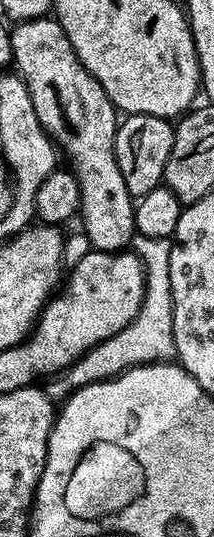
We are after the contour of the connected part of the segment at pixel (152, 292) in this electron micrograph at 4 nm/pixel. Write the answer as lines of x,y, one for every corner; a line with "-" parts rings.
136,234
132,239
131,249
140,257
140,263
144,266
144,303
142,308
138,312
138,316
134,316
134,320
130,320
130,324
126,324
126,328
122,328
122,332
102,340
102,344
90,348
74,365
63,371
62,377
59,379
59,381
61,380
61,395
67,396
73,390
86,384
104,382
108,378
114,378
117,374
123,374
125,370
129,370
132,366
145,366
148,362
167,362
176,357
172,293
170,292
170,252
172,251
172,242
158,236

